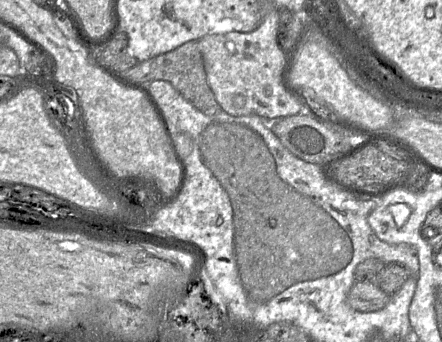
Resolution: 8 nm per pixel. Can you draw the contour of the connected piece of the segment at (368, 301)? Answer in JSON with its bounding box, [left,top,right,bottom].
[347,280,390,312]

